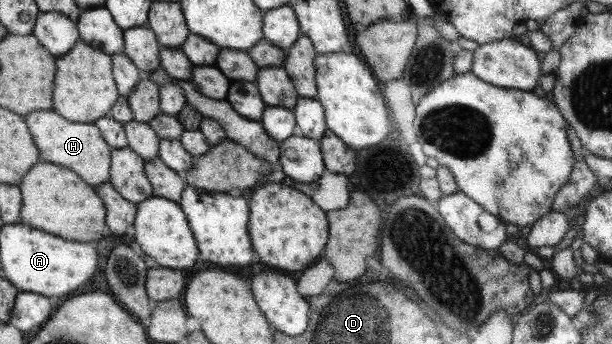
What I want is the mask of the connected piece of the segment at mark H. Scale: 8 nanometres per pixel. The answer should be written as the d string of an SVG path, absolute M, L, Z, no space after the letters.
M34 110L24 119L37 145L39 161L69 168L86 180L91 187L108 182L112 148L104 142L96 125L70 122L56 112L48 110Z

